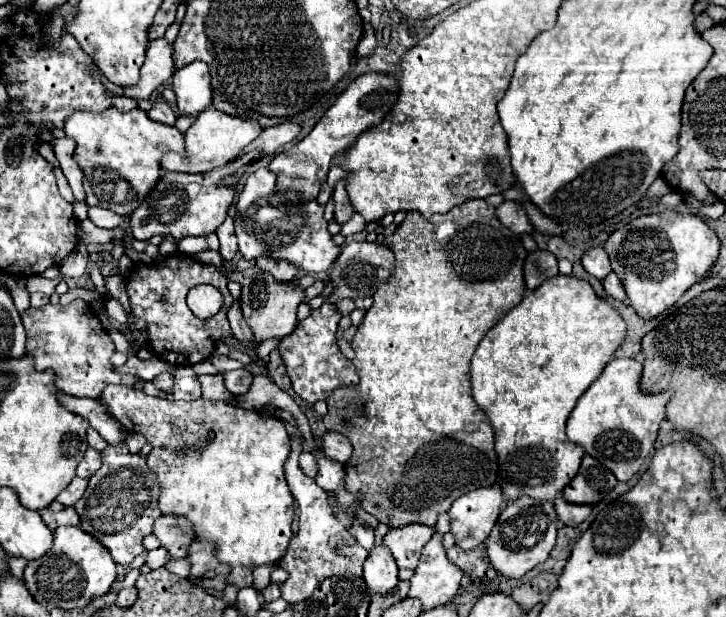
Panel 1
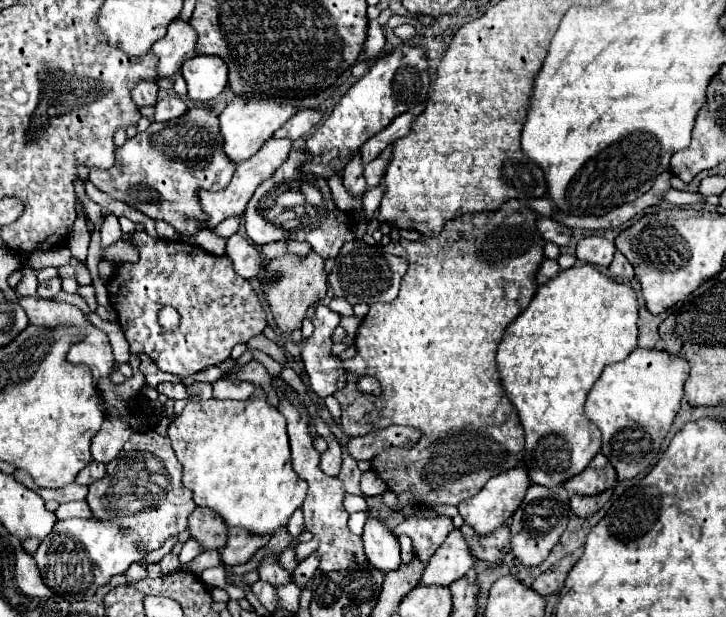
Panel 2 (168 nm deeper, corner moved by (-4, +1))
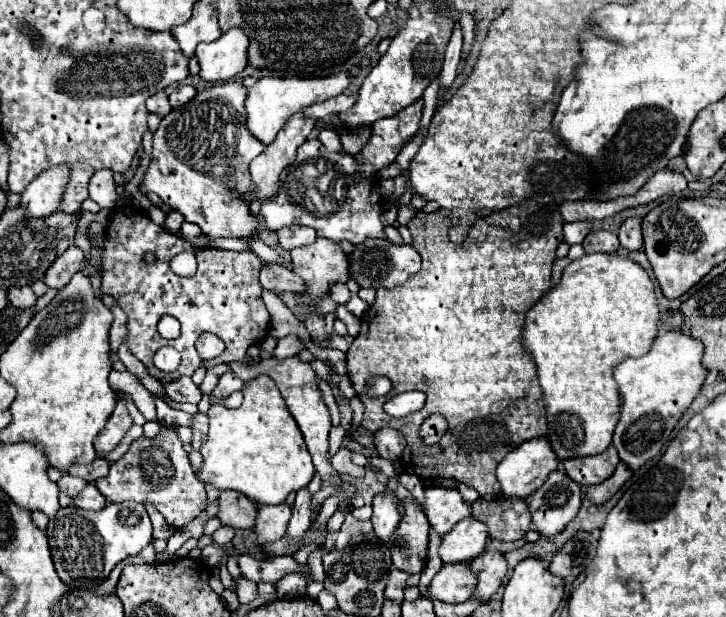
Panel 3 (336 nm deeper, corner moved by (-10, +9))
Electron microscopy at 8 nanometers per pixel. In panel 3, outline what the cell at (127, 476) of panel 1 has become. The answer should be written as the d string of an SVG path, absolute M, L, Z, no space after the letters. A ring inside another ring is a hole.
M161 425L161 431L155 437L139 437L135 439L127 453L111 463L111 471L107 477L97 479L95 487L109 503L119 501L137 501L151 503L167 521L167 525L181 529L189 521L193 521L205 507L205 485L195 477L191 461L179 441L179 435L173 427Z

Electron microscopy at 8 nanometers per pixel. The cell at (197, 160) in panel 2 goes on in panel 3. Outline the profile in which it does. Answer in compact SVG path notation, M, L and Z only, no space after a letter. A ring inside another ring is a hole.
M225 83L197 93L187 103L187 129L185 129L185 107L167 113L157 131L153 133L153 151L149 167L139 183L139 191L155 193L173 211L179 211L185 221L197 223L205 235L215 237L249 237L257 231L257 219L249 213L249 201L243 199L245 191L251 191L249 163L265 149L245 127L245 101L247 89L241 83Z

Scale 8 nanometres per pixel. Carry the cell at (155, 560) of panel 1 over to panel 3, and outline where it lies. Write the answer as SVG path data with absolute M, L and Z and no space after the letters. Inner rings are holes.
M219 527L213 535L211 535L211 539L215 541L215 543L221 543L221 545L225 545L225 543L231 543L231 539L233 539L233 535L235 535L235 529L233 527Z

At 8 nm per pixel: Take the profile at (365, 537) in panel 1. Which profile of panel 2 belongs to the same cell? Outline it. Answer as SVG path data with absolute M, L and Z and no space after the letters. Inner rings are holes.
M353 513L349 517L349 531L355 535L361 535L365 521L367 521L367 513Z

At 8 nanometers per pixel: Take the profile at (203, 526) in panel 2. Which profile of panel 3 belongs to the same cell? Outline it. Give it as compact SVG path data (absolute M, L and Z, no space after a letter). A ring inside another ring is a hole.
M223 491L219 495L219 511L217 517L223 525L233 529L251 529L257 515L257 505L251 503L245 495L235 491Z

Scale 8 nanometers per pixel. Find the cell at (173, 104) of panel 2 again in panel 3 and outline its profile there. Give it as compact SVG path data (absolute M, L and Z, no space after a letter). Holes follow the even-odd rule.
M177 85L173 91L171 91L171 95L169 95L169 103L171 103L171 107L181 107L183 103L187 103L187 101L191 101L191 97L195 95L197 91L195 91L195 87L191 87L191 85Z

